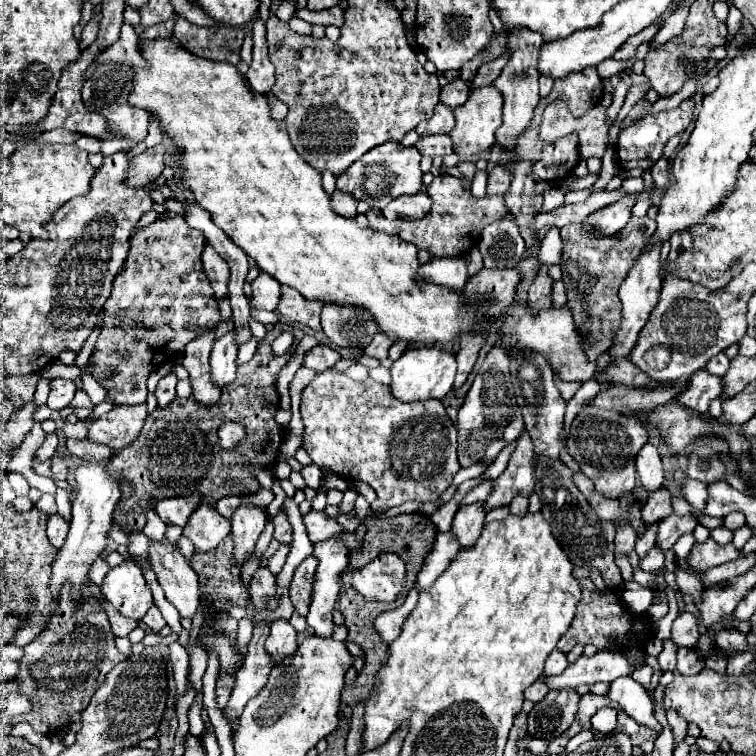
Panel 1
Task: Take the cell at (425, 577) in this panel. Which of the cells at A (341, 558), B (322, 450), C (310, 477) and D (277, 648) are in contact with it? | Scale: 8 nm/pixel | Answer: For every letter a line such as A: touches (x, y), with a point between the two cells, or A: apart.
A: apart
B: apart
C: apart
D: apart

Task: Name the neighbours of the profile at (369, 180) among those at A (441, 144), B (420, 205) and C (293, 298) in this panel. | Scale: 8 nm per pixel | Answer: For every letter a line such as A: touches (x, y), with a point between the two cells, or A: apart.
A: touches (418, 151)
B: touches (406, 194)
C: apart

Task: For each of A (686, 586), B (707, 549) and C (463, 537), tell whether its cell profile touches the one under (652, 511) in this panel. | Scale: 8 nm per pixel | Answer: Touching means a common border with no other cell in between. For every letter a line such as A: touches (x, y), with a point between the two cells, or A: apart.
A: apart
B: apart
C: apart

